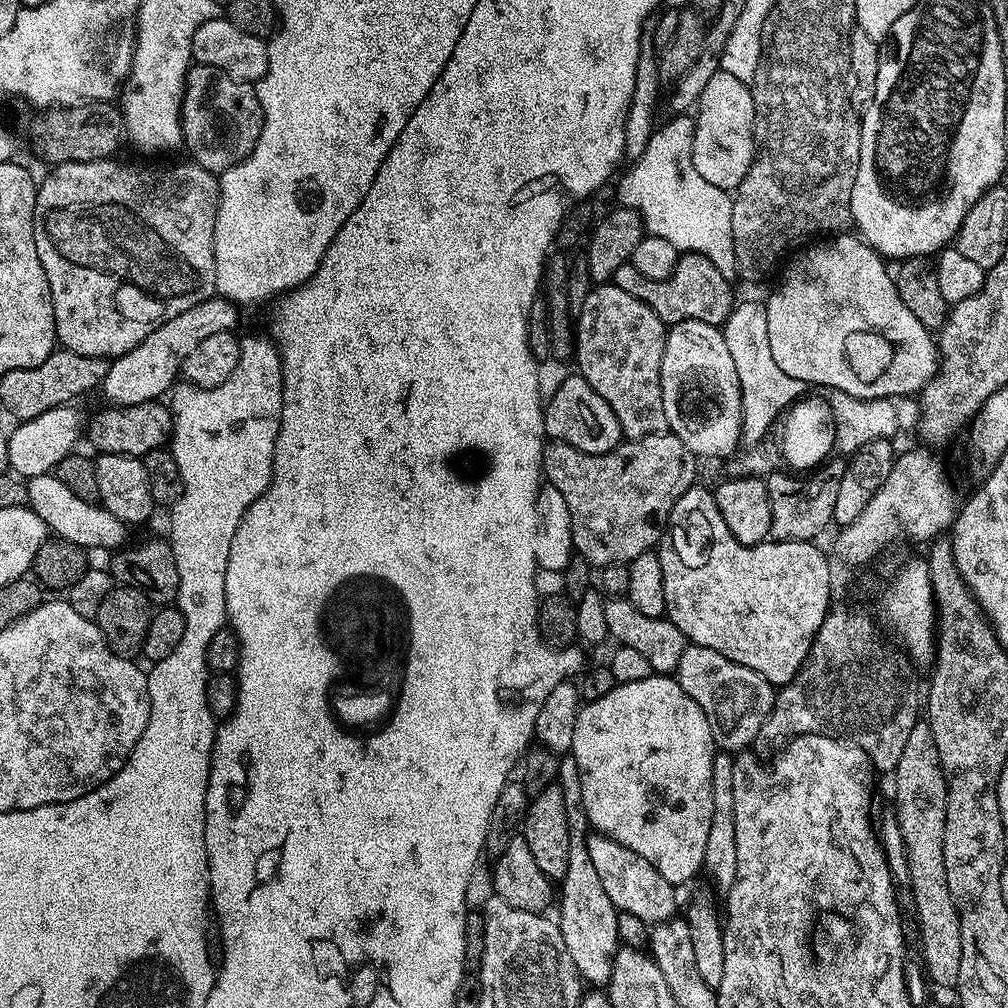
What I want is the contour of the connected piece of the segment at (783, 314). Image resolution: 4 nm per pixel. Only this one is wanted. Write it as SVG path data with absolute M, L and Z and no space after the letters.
M836 234L809 243L804 246L809 248L801 247L783 265L784 281L766 299L770 354L774 354L782 374L790 374L790 378L801 380L806 386L817 384L823 390L842 390L859 400L912 396L936 376L937 341L930 329L906 310L885 257L859 235L848 235Z

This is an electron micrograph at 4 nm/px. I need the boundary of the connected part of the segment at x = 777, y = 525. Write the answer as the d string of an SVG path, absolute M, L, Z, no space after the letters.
M829 459L823 465L824 480L803 480L800 474L789 474L781 470L767 477L770 494L770 514L772 515L771 535L778 540L815 541L816 535L827 524L833 523L834 501L838 498L838 482L842 482L845 461Z

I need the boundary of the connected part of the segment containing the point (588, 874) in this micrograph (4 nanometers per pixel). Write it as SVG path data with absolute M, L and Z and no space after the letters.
M570 754L561 755L559 759L560 769L557 772L555 783L560 785L562 798L565 801L570 853L566 874L558 888L560 910L556 914L556 921L566 950L569 951L571 961L574 962L581 979L586 982L590 978L606 980L612 973L612 960L616 949L620 946L617 934L618 911L607 897L602 881L599 880L598 870L595 869L594 862L590 860L588 848L590 825L585 803L582 800L582 778L578 774L578 762Z

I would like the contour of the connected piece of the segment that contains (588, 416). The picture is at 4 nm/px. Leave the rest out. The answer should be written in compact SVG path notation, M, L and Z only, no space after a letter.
M578 374L568 376L544 404L544 434L549 441L569 444L586 454L606 454L622 443L622 433L614 410L606 406L606 398Z

